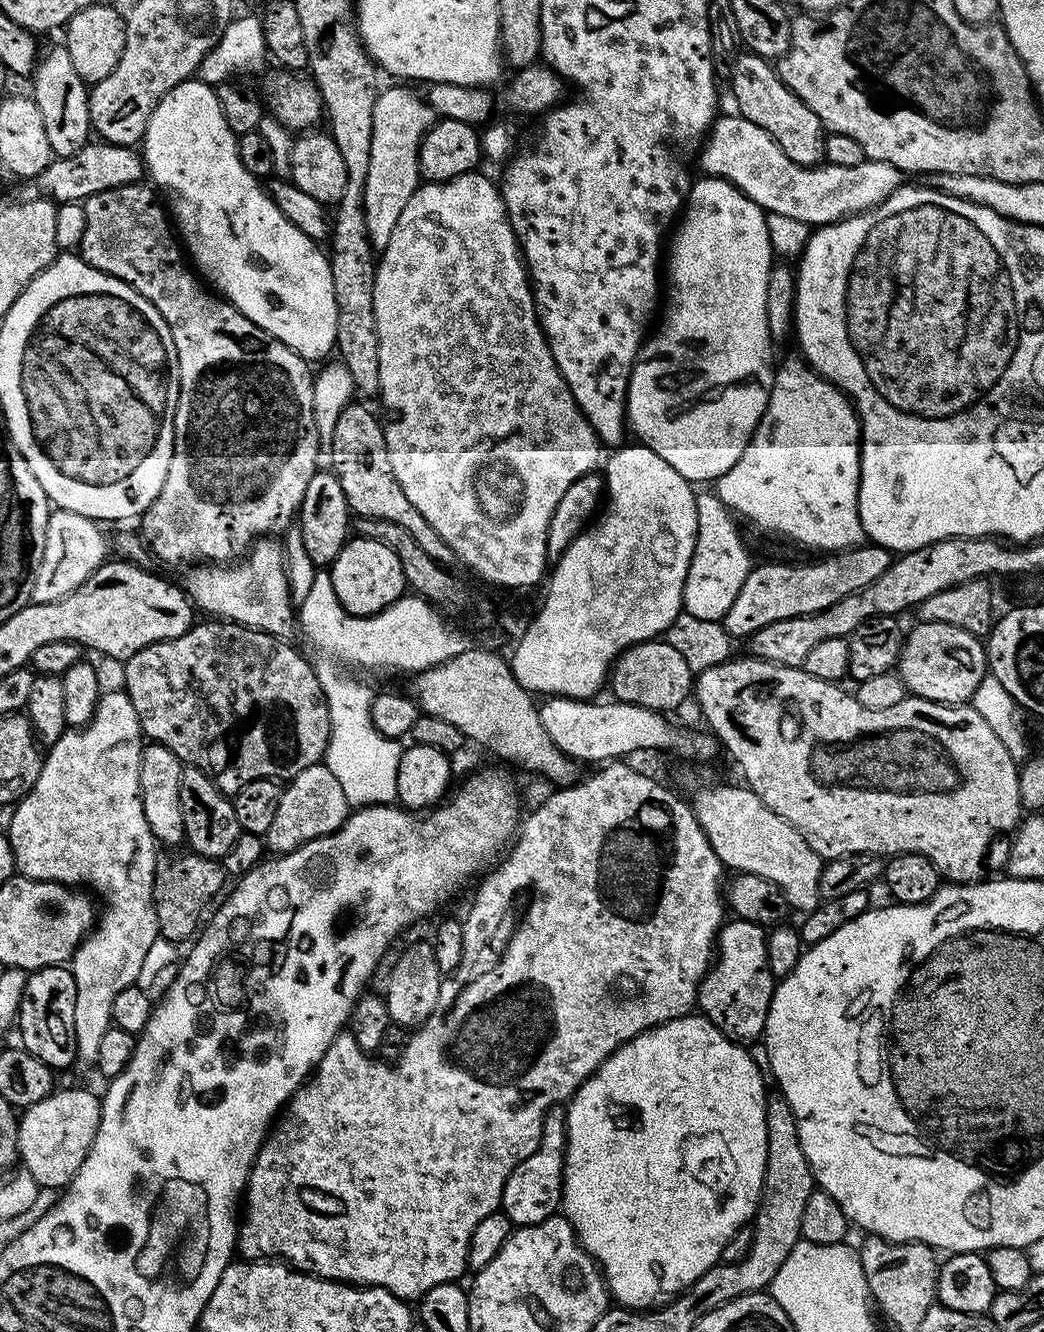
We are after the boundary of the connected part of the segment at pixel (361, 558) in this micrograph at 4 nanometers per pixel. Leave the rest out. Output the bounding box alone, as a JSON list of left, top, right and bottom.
[330,539,406,616]

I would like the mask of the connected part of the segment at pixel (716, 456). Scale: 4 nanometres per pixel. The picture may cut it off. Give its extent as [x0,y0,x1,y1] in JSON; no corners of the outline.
[626,176,774,482]

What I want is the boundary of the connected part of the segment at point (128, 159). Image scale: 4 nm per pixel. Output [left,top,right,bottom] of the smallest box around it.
[34,142,145,206]

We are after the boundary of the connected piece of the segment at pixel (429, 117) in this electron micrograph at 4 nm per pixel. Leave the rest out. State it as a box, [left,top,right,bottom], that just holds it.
[364,88,438,250]

